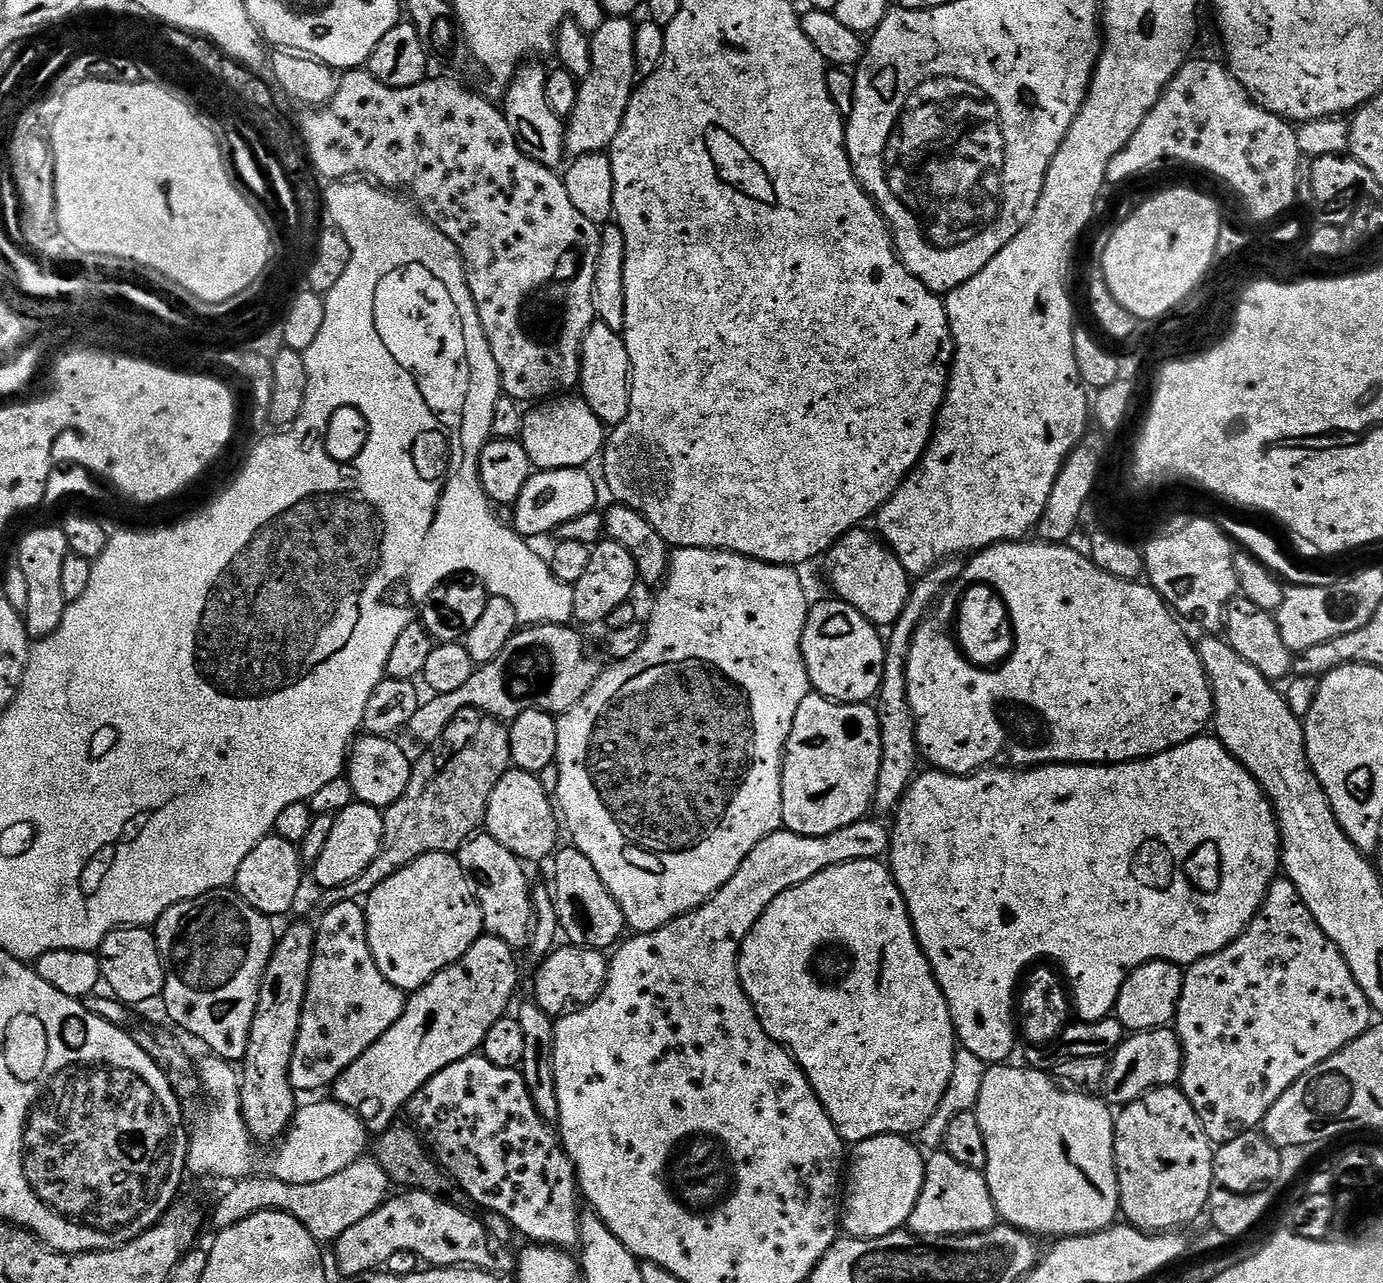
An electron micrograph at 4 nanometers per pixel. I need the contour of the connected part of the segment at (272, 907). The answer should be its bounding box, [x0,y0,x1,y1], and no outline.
[234,834,302,918]

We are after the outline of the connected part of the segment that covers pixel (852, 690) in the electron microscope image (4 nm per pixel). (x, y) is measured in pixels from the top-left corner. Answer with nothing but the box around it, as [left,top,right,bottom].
[800,598,886,704]

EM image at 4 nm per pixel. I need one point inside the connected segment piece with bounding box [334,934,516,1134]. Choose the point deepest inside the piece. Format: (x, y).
(447, 1019)

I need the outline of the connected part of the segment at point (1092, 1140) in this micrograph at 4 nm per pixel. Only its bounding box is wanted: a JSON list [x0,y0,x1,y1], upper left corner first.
[974,1066,1120,1238]

